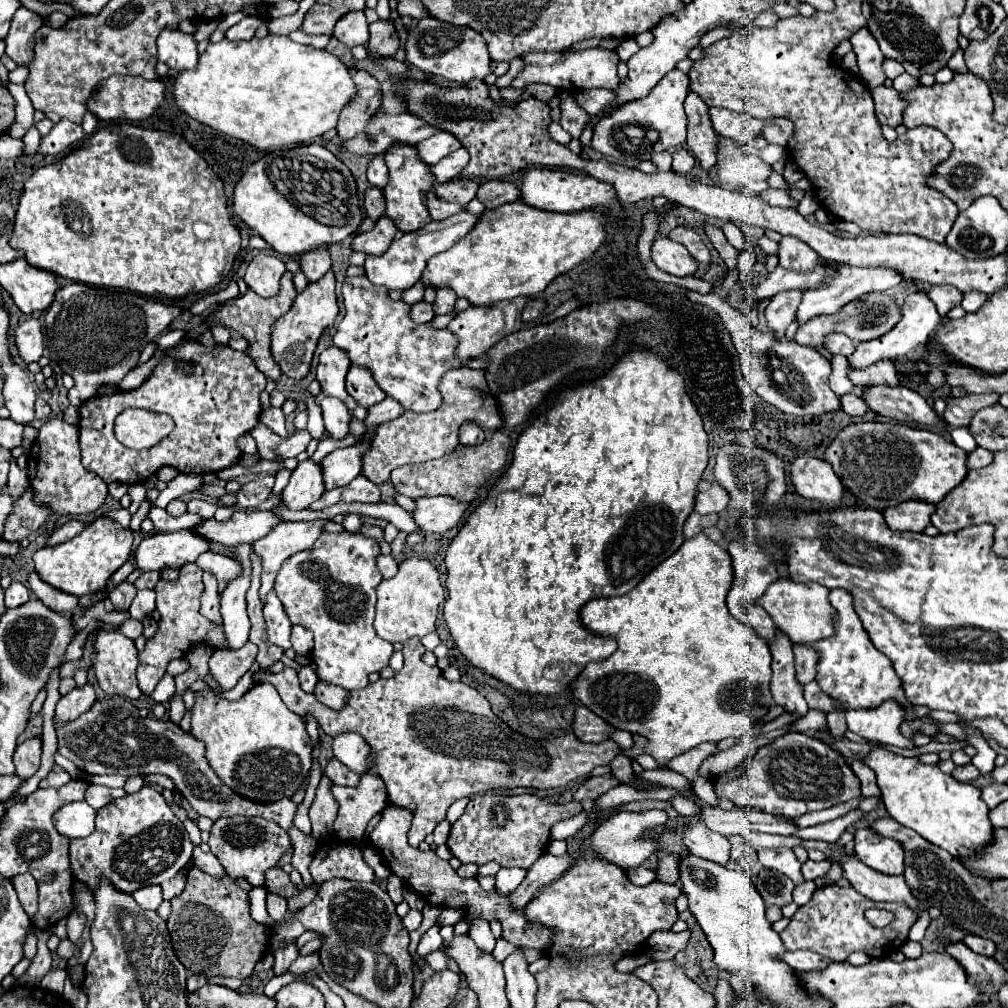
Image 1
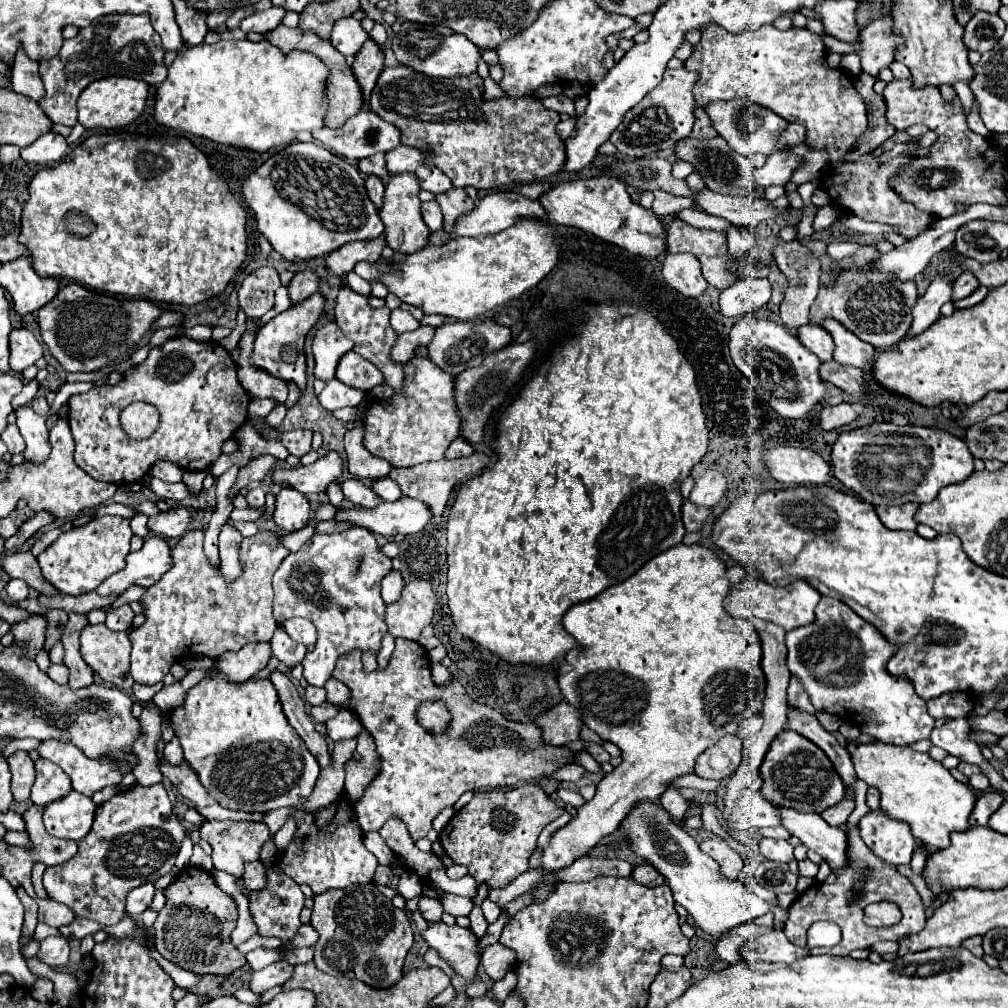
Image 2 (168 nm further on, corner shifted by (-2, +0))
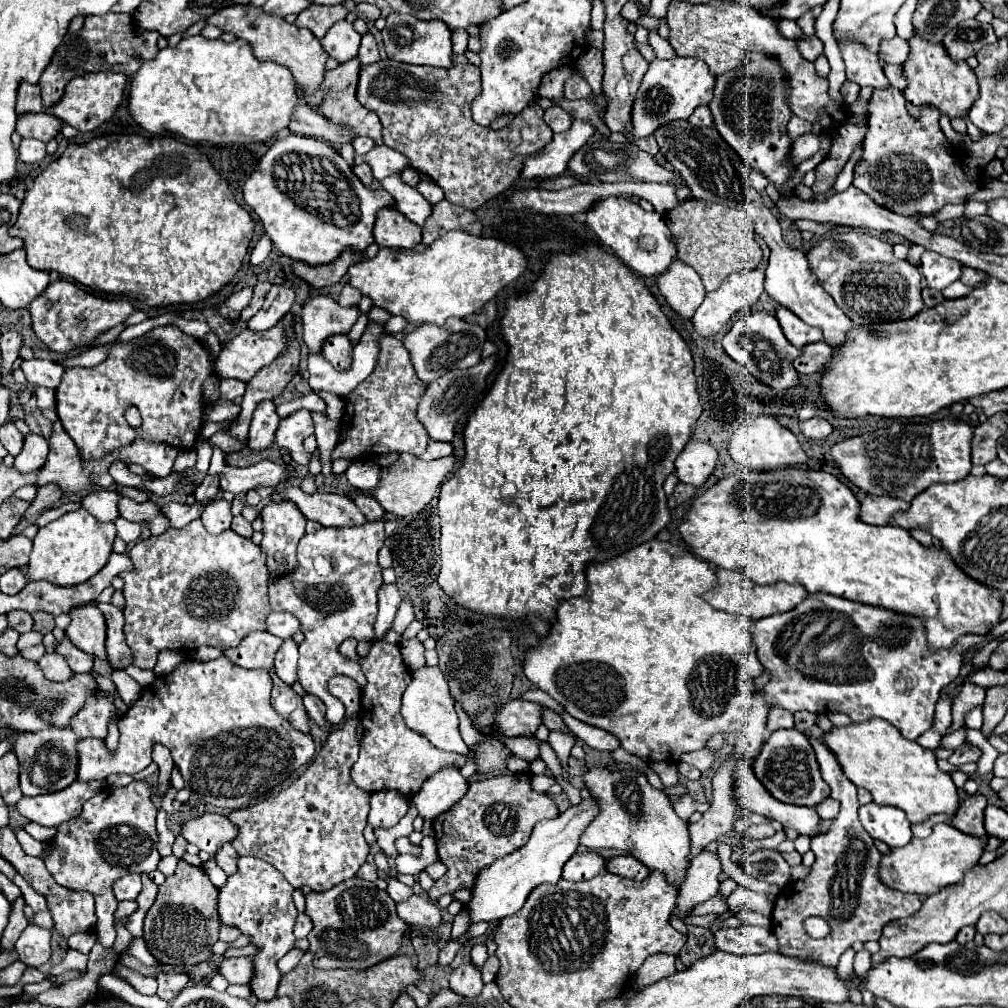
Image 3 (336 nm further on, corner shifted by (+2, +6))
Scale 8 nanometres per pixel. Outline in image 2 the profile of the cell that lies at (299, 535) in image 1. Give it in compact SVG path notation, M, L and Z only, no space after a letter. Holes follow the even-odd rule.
M193 529L181 537L171 553L175 565L141 597L147 617L145 625L133 629L129 635L133 643L131 675L141 685L163 681L181 655L195 653L215 659L225 651L239 651L247 643L269 641L277 627L271 611L271 579L279 563L289 555L289 549L281 543L281 533L267 529L243 539L241 563L245 573L229 587L225 585L221 571L213 569L203 553L201 529Z

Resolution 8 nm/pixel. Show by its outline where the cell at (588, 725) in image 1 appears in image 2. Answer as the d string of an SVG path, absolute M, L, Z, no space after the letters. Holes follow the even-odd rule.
M567 701L537 717L537 725L543 729L543 739L551 745L567 745L581 739L581 729L585 727L579 711Z

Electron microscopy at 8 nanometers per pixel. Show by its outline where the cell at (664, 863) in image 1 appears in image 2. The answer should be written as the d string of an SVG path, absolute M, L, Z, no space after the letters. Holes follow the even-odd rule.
M643 863L643 865L637 865L633 869L633 879L645 887L657 887L657 885L663 885L665 879L651 867L651 863Z

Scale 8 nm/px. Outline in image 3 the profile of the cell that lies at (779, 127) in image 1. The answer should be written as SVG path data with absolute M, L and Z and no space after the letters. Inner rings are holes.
M793 115L791 121L789 121L789 125L787 125L787 131L789 131L789 137L795 139L795 137L801 137L805 133L811 133L811 123Z

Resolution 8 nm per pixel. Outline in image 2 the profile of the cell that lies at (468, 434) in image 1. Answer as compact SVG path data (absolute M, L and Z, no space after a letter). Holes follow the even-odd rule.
M461 437L461 439L455 439L455 441L449 445L445 457L447 457L447 459L453 459L453 457L469 457L473 451L475 451L473 445Z

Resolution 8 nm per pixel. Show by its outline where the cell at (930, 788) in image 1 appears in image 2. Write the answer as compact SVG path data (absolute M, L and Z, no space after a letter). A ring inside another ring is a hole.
M867 743L859 745L851 755L855 763L855 773L867 785L873 785L881 793L881 809L895 821L903 821L911 827L917 841L927 847L943 849L951 843L949 835L953 831L967 831L969 815L975 807L975 793L969 785L959 783L953 775L927 753L911 751L909 747L887 745L887 743Z

